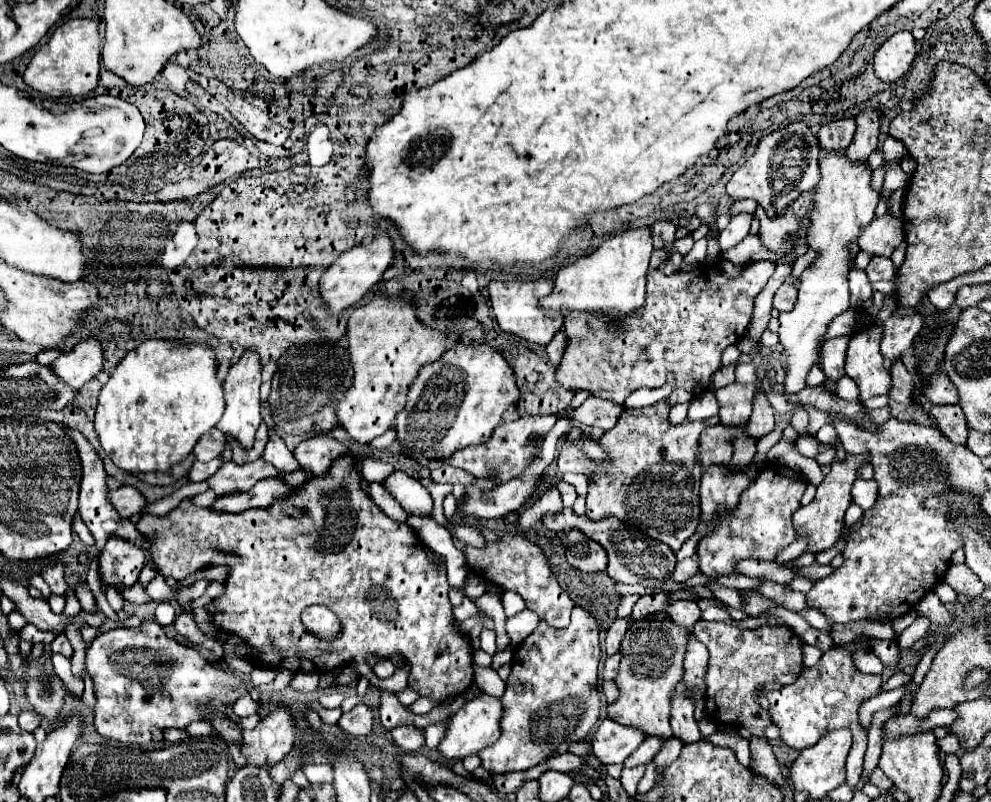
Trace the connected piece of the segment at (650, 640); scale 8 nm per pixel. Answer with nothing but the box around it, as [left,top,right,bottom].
[607,615,689,741]

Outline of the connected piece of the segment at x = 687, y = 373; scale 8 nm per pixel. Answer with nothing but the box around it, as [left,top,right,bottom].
[555,261,775,405]

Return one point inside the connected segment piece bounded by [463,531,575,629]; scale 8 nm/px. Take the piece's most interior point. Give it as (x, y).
(515, 563)

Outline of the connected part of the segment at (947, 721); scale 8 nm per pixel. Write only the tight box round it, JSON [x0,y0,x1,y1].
[925,709,957,727]

